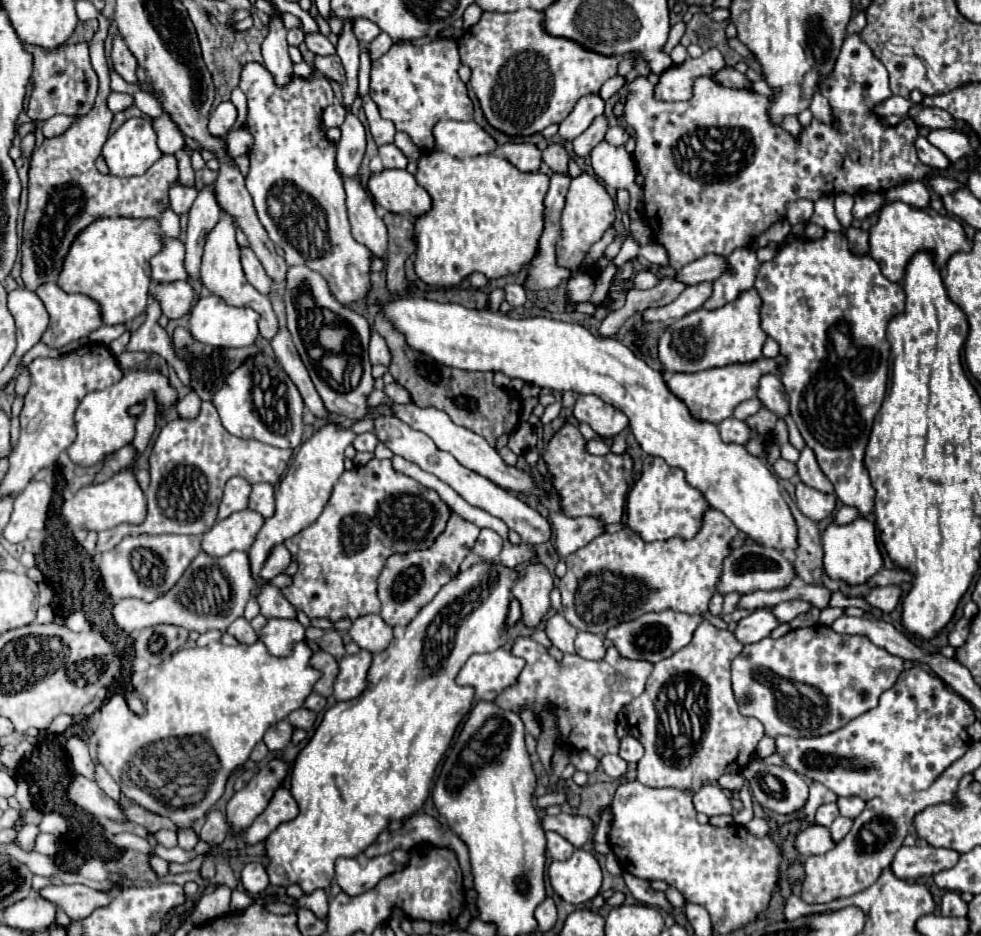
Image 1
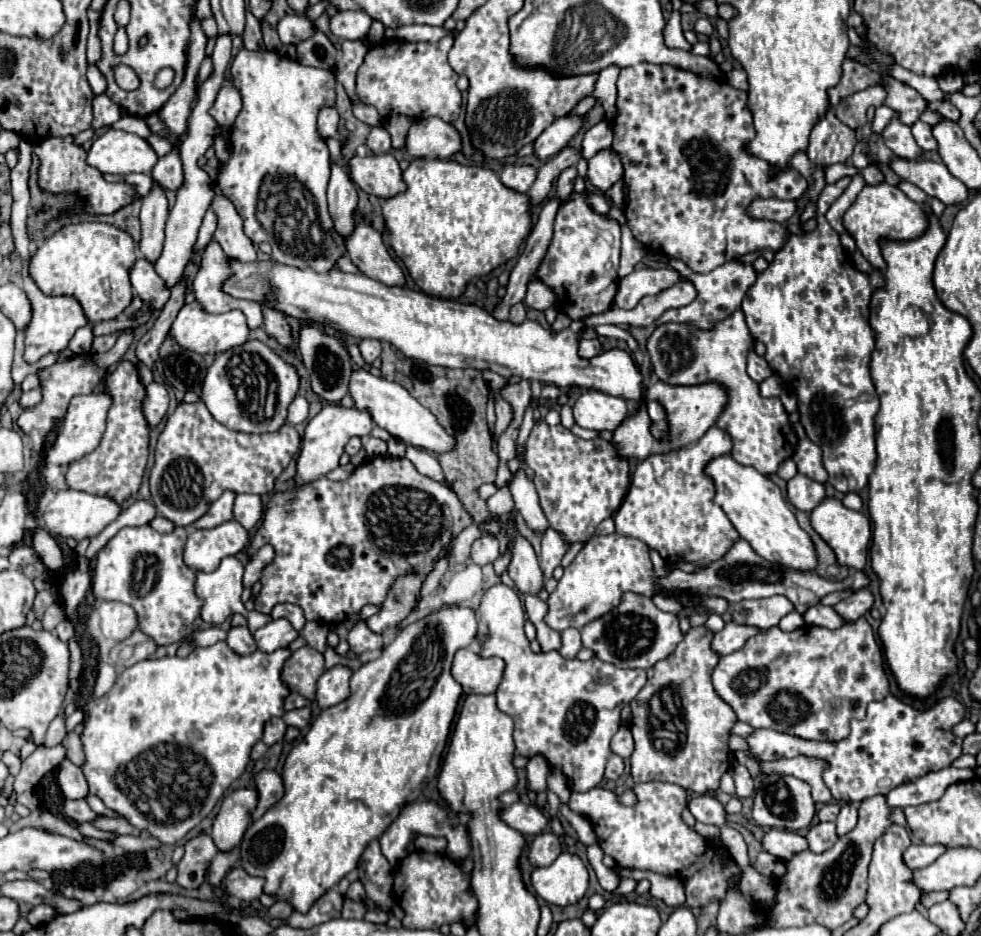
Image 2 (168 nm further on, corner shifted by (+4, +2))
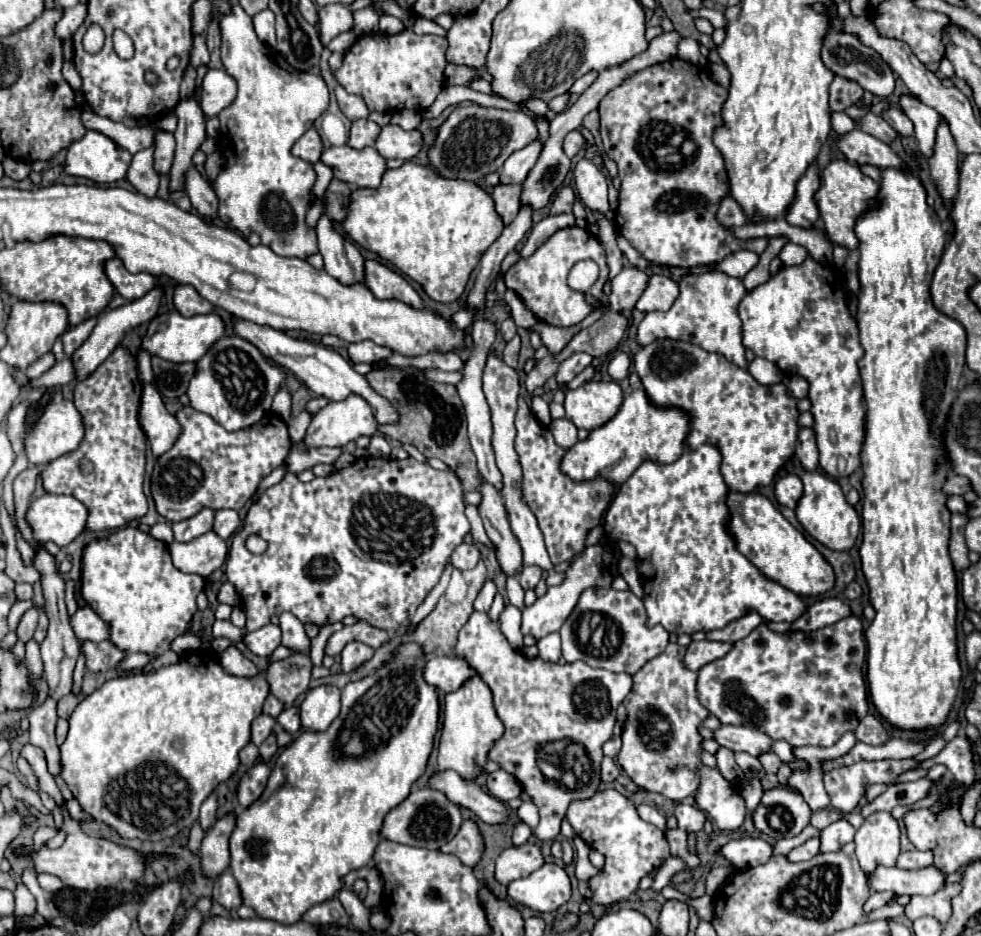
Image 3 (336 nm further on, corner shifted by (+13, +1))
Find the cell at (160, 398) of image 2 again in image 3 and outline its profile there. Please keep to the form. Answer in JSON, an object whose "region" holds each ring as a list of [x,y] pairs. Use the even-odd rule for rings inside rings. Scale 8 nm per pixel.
{"region":[[[147,383],[143,387],[139,423],[141,423],[147,439],[151,441],[151,449],[153,449],[155,457],[163,455],[175,443],[175,439],[181,431],[177,419],[171,413],[167,413],[167,409],[161,401],[161,395],[157,393],[157,389],[151,383]]]}

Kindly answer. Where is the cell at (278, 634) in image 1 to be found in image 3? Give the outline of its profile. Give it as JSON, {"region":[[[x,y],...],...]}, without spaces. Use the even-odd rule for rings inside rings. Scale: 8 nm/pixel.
{"region":[[[265,625],[257,631],[251,631],[251,633],[245,633],[245,645],[247,649],[257,655],[257,657],[269,657],[279,645],[281,645],[281,629],[279,625]]]}

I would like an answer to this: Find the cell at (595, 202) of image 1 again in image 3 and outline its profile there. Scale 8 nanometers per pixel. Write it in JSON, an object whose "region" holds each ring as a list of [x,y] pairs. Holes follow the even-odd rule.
{"region":[[[577,225],[555,231],[541,247],[537,247],[537,251],[531,257],[519,259],[507,271],[505,285],[507,285],[507,289],[513,289],[519,295],[519,299],[535,313],[535,317],[539,321],[549,323],[549,325],[557,325],[557,327],[577,325],[593,309],[585,301],[583,293],[577,293],[567,287],[567,275],[569,275],[571,267],[583,259],[591,259],[599,265],[599,279],[595,281],[595,285],[591,287],[589,293],[597,299],[603,299],[603,283],[609,275],[609,267],[605,263],[605,249],[599,243],[599,239],[593,239],[587,229],[581,229]]]}

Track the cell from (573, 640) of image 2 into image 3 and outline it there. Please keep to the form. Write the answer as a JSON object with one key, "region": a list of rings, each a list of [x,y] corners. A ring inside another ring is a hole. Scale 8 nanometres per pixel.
{"region":[[[549,633],[547,637],[537,641],[539,657],[545,661],[559,661],[561,659],[561,637],[559,633]]]}

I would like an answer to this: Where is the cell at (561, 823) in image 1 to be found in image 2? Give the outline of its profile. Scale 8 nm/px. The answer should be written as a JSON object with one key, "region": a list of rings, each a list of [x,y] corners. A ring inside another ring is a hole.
{"region":[[[524,802],[502,806],[498,816],[500,816],[500,820],[504,820],[510,828],[518,830],[520,834],[536,836],[538,832],[542,832],[548,826],[548,818],[544,816],[544,812],[532,804],[524,804]]]}

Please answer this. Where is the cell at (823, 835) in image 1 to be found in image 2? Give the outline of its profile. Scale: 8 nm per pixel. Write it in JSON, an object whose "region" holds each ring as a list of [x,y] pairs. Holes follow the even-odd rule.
{"region":[[[772,828],[764,834],[762,848],[766,852],[770,852],[772,856],[776,856],[778,860],[786,862],[786,860],[790,860],[790,856],[806,850],[808,844],[806,844],[806,838],[802,838],[796,832],[786,832],[786,830]]]}

